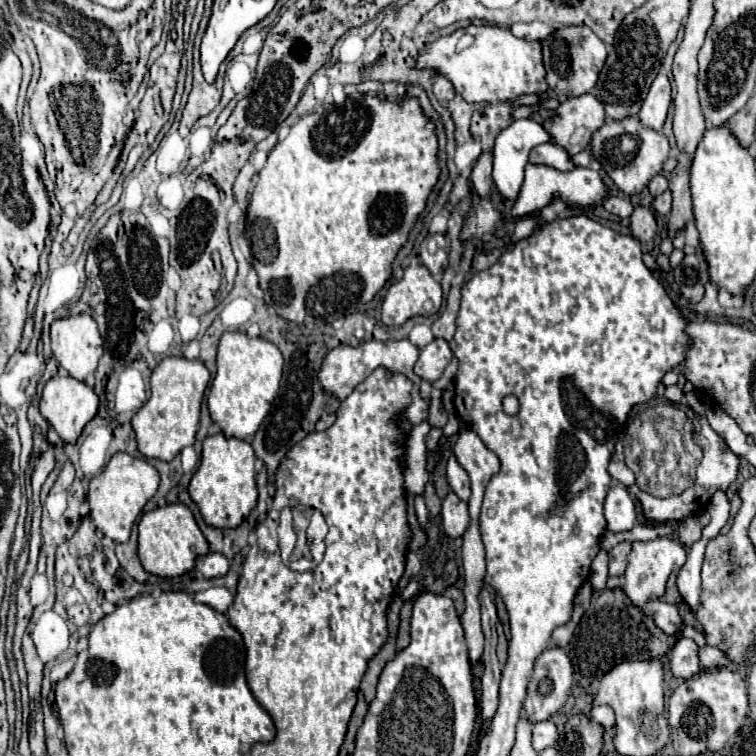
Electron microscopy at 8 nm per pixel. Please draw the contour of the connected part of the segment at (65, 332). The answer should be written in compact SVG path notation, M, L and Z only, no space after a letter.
M72 316L56 320L50 328L52 352L72 378L84 382L96 372L98 360L102 356L102 338L98 334L96 322L86 316Z

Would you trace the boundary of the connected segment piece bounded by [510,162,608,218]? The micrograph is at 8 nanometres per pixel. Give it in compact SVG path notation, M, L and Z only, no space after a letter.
M528 164L526 166L526 178L524 178L524 186L518 194L518 200L514 202L514 208L511 209L511 216L513 218L522 218L522 216L528 216L536 210L542 210L544 206L548 206L552 202L552 194L558 192L560 198L564 202L570 202L570 204L576 204L576 206L594 206L594 204L600 204L608 190L606 190L606 184L602 182L600 174L592 168L574 168L570 172L560 172L560 170L554 170L550 166L544 166L544 164Z

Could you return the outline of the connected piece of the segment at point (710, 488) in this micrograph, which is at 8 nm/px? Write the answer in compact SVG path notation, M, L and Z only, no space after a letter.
M684 402L684 406L682 406L682 410L684 410L686 416L690 416L690 420L692 420L692 424L694 424L694 442L696 442L696 444L702 448L702 452L704 452L704 458L702 458L702 462L700 462L700 466L698 466L698 472L696 472L696 480L694 480L694 484L692 484L690 488L686 488L686 490L684 490L682 494L678 494L678 496L668 496L668 498L656 498L656 496L652 496L652 494L640 490L640 488L636 486L634 472L632 472L632 470L626 466L626 462L624 462L622 442L616 444L616 452L612 454L612 460L610 460L610 466L608 466L610 476L616 478L618 482L622 482L622 484L628 488L628 492L636 496L636 500L640 502L640 506L642 506L642 510L644 510L646 520L656 522L656 524L680 522L680 520L686 518L688 514L696 514L696 512L700 514L700 512L704 512L706 506L708 506L708 502L710 502L710 498L712 498L712 494L714 494L718 488L726 490L726 488L736 480L736 474L738 474L738 456L728 450L728 446L724 444L724 440L710 428L710 424L706 422L706 418L696 416L696 414L692 412L692 408L690 408L686 402Z

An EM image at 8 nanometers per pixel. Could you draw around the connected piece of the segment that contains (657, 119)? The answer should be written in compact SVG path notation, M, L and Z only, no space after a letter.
M658 74L650 86L650 92L638 112L638 118L644 126L652 128L652 130L660 130L664 120L666 120L666 114L668 114L668 108L670 108L670 82L668 82L668 76L664 74Z

